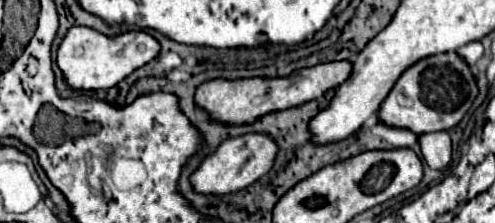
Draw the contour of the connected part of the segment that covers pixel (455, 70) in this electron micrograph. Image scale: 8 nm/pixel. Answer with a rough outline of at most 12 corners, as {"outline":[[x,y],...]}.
{"outline":[[457,52],[409,66],[379,118],[451,130],[479,94]]}

